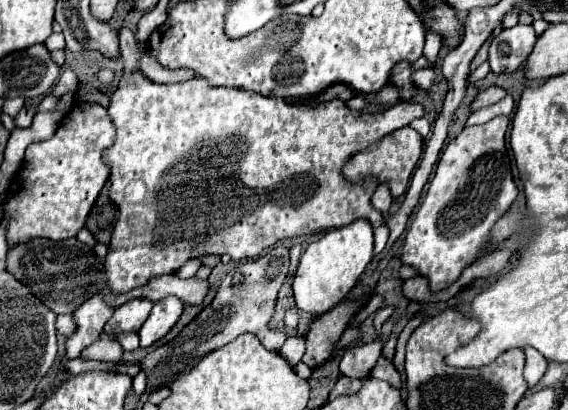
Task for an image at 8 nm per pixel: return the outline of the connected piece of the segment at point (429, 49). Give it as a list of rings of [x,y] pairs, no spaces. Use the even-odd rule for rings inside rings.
[[[428,31],[426,33],[426,47],[424,47],[424,55],[428,57],[428,61],[434,65],[436,63],[436,55],[440,51],[440,35]]]

